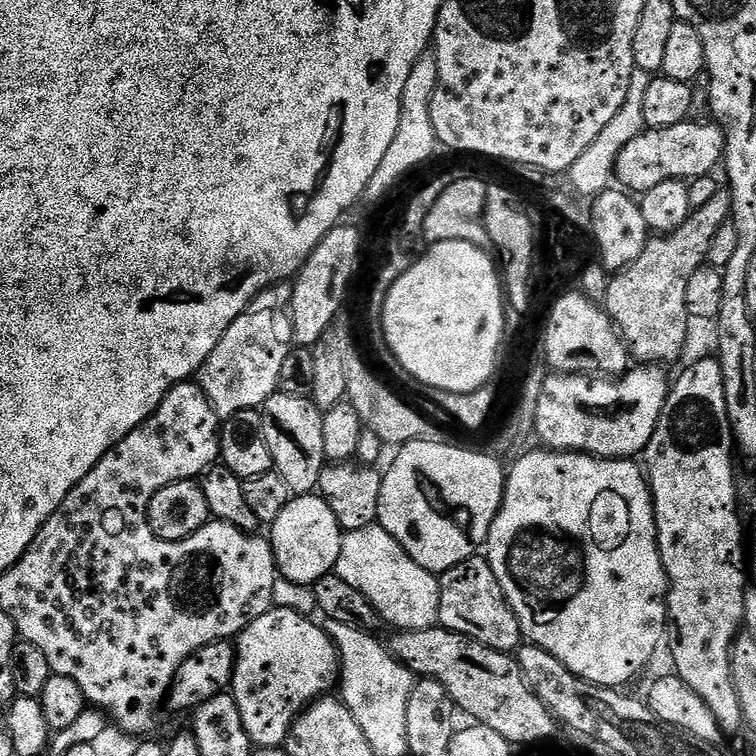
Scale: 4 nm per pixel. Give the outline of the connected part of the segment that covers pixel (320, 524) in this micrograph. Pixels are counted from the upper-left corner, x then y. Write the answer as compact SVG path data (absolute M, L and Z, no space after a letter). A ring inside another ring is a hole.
M300 494L289 500L286 510L282 510L282 514L278 514L278 518L271 524L270 532L276 570L283 579L311 586L323 576L333 575L340 553L342 530L334 510L330 510L323 496Z

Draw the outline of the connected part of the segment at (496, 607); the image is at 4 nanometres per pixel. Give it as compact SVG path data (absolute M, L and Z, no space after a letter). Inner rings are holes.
M483 555L471 556L466 562L454 566L439 577L440 619L439 627L474 638L499 652L511 653L522 644L518 618L494 578L494 570ZM513 648L513 649L512 649Z

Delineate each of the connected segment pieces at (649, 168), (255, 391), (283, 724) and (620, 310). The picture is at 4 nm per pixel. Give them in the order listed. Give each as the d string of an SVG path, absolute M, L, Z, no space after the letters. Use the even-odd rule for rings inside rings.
M692 124L650 128L642 131L632 142L622 147L615 169L615 183L632 194L643 194L662 186L662 182L683 180L691 182L699 176L713 175L724 159L726 138L719 124Z
M271 284L248 303L246 310L226 326L226 334L218 338L218 346L214 346L194 380L221 421L251 408L259 409L278 391L282 366L286 366L286 358L294 351L291 310L292 284Z
M272 607L269 612L256 617L255 620L247 621L243 625L244 629L240 632L240 637L234 640L236 650L236 665L234 666L234 674L232 675L232 683L230 685L230 695L236 700L238 710L242 714L242 726L246 730L246 734L252 740L256 748L278 748L287 741L288 736L292 733L293 722L304 713L305 708L309 704L313 704L331 693L337 687L340 678L340 655L336 649L336 644L328 635L326 630L319 624L315 624L315 619L298 614L289 608Z
M689 222L673 232L653 235L635 262L609 279L602 307L623 336L629 353L635 359L637 356L640 359L637 361L641 365L668 366L664 364L679 358L680 351L688 340L688 324L690 325L690 317L686 310L686 285L694 275L694 270L705 267L712 240L719 229L720 224L716 222L713 224Z

